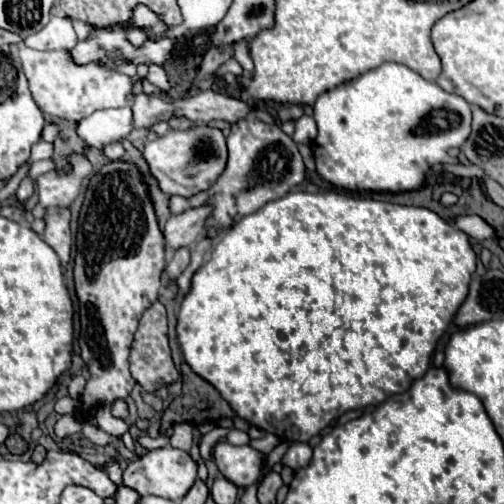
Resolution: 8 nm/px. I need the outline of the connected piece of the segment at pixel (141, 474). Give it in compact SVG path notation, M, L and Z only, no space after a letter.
M164 446L164 448L150 450L142 458L130 462L126 466L126 470L122 472L122 486L136 490L140 496L156 494L156 496L162 496L162 498L178 500L192 488L196 478L198 478L198 464L192 460L192 456L184 450Z

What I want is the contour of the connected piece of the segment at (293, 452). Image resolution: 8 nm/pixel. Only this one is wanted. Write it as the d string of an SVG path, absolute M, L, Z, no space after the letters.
M294 442L290 444L288 452L282 456L280 462L292 470L300 470L300 466L306 466L310 462L310 458L312 458L312 448L304 442Z

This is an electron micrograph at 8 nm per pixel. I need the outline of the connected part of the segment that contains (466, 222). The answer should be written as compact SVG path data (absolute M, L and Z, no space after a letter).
M460 216L460 218L456 218L454 226L464 230L468 236L472 236L476 240L492 238L492 230L488 230L488 224L480 216Z

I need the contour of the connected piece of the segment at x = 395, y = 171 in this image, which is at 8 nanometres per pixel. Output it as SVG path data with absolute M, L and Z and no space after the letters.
M386 62L374 70L360 74L356 80L342 82L340 86L318 96L314 104L314 120L318 136L314 140L316 172L322 180L344 188L348 192L410 192L424 184L426 172L432 164L448 162L448 150L460 148L468 134L472 112L470 104L444 92L436 82L420 78L404 64Z

